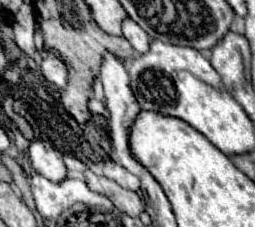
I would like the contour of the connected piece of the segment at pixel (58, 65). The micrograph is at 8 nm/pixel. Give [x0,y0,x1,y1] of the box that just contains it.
[41,54,67,88]

